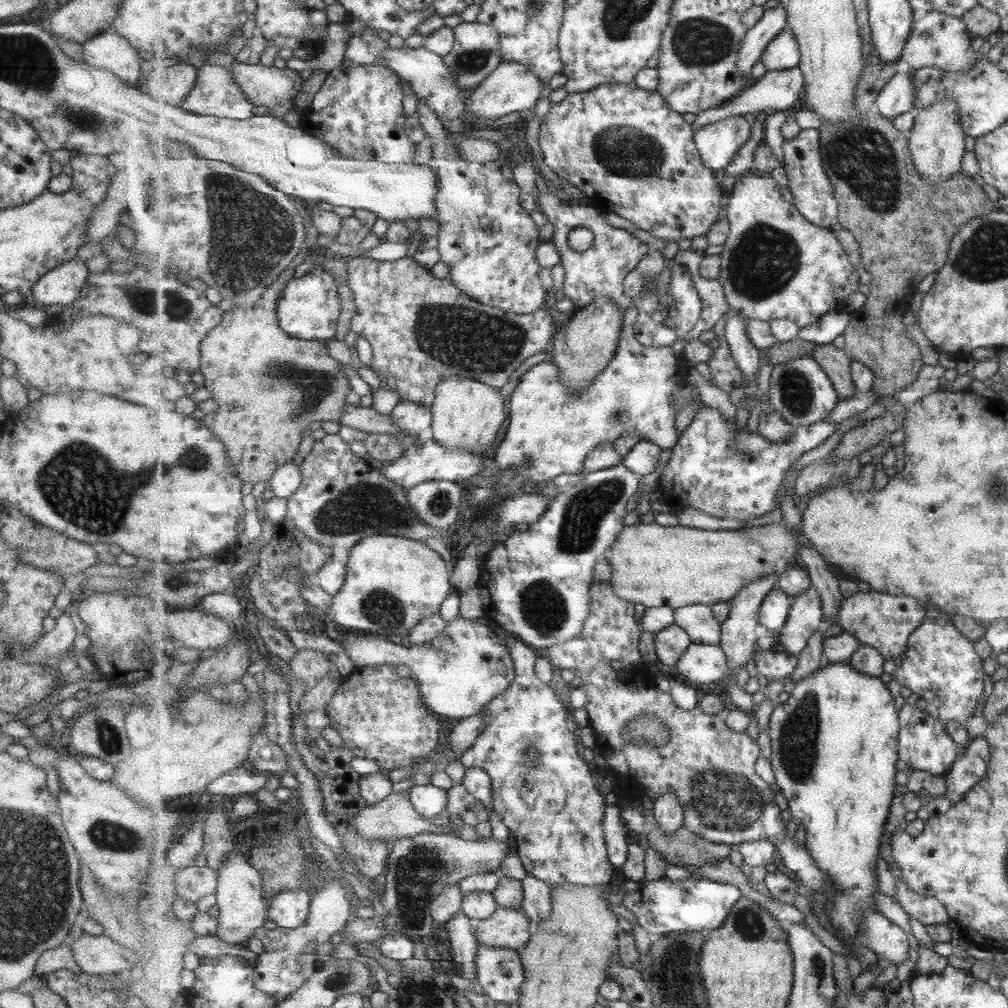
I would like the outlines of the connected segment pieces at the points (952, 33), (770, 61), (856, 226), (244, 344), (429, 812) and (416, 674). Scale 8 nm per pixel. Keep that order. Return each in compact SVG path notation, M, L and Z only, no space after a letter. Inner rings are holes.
M933 8L912 24L910 38L903 49L901 59L909 64L910 69L919 70L934 66L949 72L963 72L978 61L979 51L971 48L970 41L969 30L960 17L949 16L946 12Z
M791 28L783 29L767 50L762 60L768 71L787 70L799 67L802 62L800 44Z
M875 110L859 112L837 125L822 122L819 132L823 164L839 201L840 228L851 231L855 236L860 246L861 267L873 276L867 302L859 311L851 312L852 319L844 332L845 350L852 359L866 364L876 374L873 391L894 396L917 380L924 364L919 346L908 337L907 326L903 324L903 316L910 310L910 298L919 292L923 278L937 273L947 264L959 227L972 218L989 214L995 208L994 202L985 195L979 184L962 173L941 185L929 185L923 181L911 155L909 134L898 130L893 121Z
M286 268L267 287L257 304L250 307L233 306L224 313L219 326L201 343L202 363L199 370L204 374L204 387L211 391L213 400L218 404L218 409L203 419L226 445L230 467L238 473L242 484L271 484L276 470L292 463L297 456L303 442L303 432L309 428L311 421L339 423L347 406L350 379L342 371L342 364L329 355L327 345L321 341L296 339L280 327L279 301L289 281L294 279L294 274L293 268Z
M434 784L415 785L409 788L410 799L417 812L426 819L432 819L448 808L448 790Z
M460 616L450 624L439 638L425 645L405 647L377 636L365 635L364 637L359 637L343 633L341 646L356 669L387 664L395 666L406 665L409 667L412 676L420 684L422 699L426 705L436 715L447 716L447 718L462 720L478 715L492 700L495 700L497 696L505 692L516 678L515 664L510 650L506 650L505 645L501 644L501 638L499 638L497 632L491 626L485 626L478 620L467 621L460 618Z

